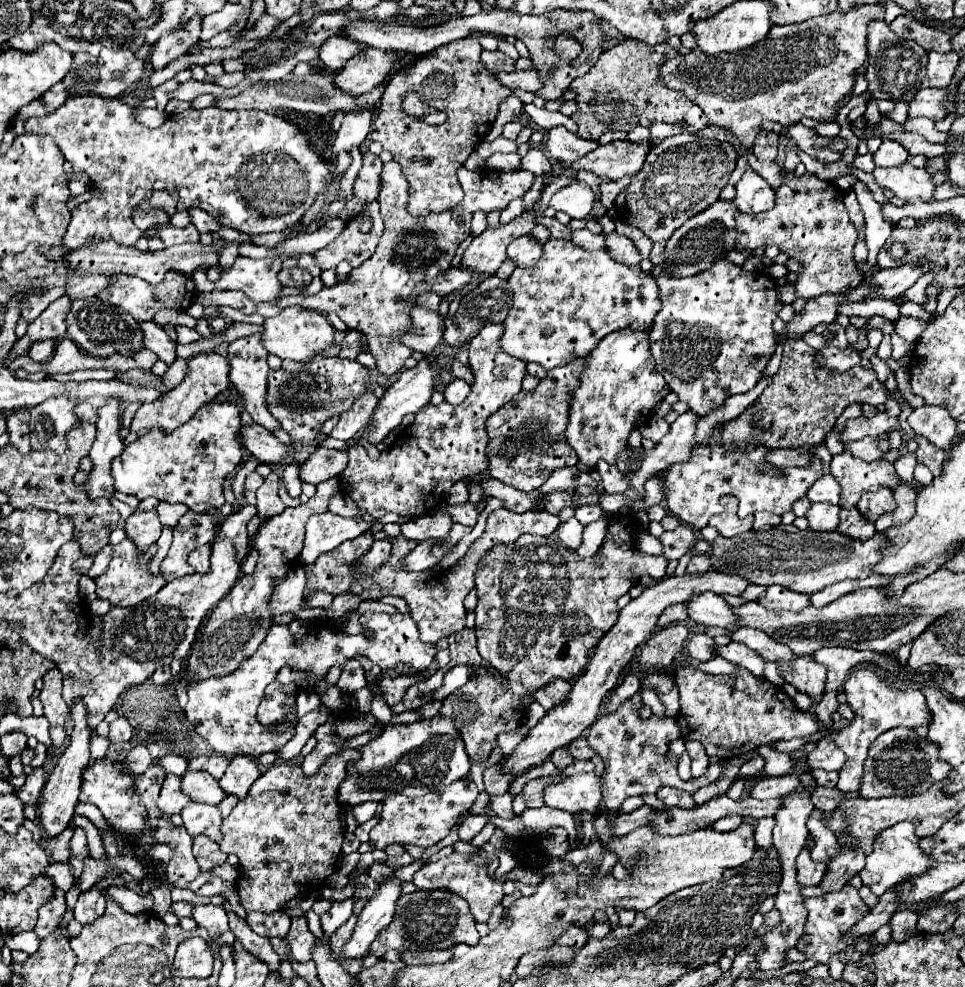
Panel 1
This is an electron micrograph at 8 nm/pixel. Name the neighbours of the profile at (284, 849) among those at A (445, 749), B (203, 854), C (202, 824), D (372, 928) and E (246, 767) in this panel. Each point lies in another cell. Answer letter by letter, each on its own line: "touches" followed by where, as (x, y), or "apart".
A: touches (337, 789)
B: touches (221, 849)
C: touches (221, 830)
D: apart
E: touches (251, 785)

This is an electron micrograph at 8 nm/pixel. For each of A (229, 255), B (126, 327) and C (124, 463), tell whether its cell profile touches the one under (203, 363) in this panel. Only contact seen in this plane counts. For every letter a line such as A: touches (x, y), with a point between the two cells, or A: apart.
A: apart
B: apart
C: touches (173, 429)

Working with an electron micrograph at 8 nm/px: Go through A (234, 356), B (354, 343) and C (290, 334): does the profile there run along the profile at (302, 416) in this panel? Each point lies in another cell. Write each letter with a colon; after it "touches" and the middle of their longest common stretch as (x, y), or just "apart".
A: touches (265, 402)
B: touches (346, 358)
C: touches (299, 361)

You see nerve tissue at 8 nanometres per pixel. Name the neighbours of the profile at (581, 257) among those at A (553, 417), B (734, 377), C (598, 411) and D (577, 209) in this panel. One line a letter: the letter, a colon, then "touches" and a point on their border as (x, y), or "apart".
A: touches (566, 364)
B: touches (659, 298)
C: touches (614, 332)
D: apart

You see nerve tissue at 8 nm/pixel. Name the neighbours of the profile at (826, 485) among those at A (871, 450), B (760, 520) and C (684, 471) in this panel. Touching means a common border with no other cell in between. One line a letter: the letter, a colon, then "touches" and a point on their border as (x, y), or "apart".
A: apart
B: apart
C: touches (813, 483)

